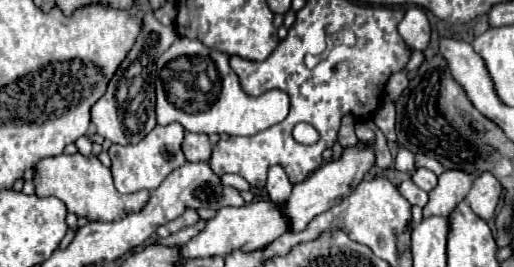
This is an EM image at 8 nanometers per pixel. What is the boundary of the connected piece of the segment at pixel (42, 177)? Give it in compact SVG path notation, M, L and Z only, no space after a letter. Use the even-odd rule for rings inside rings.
M79 152L73 156L59 154L41 160L35 166L35 192L41 196L55 196L65 202L69 212L75 212L77 216L87 216L89 220L99 222L115 222L123 220L131 212L143 210L143 206L149 202L149 192L139 190L135 194L121 194L113 186L111 170L105 168L95 156L85 158Z

